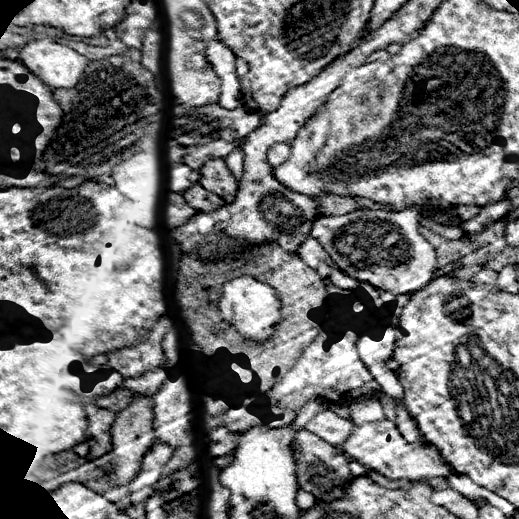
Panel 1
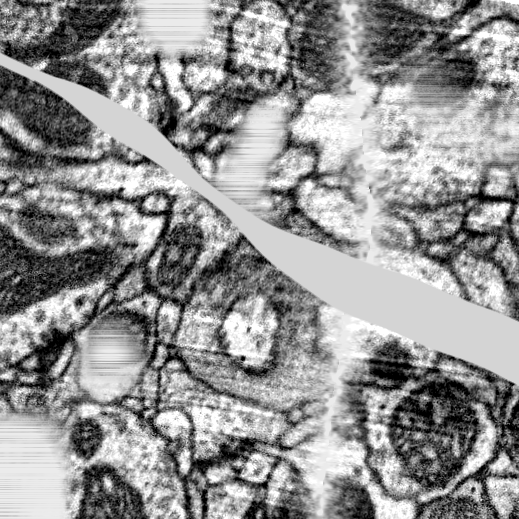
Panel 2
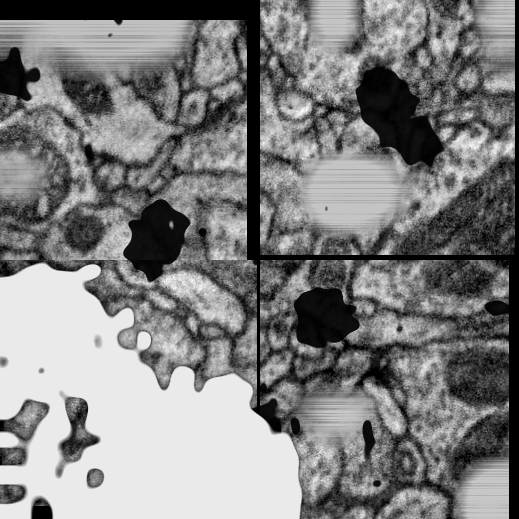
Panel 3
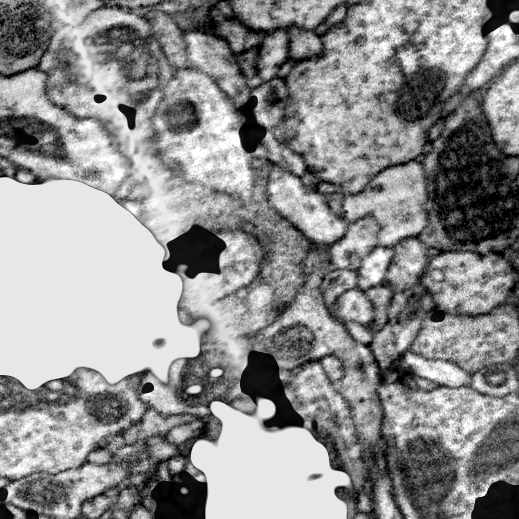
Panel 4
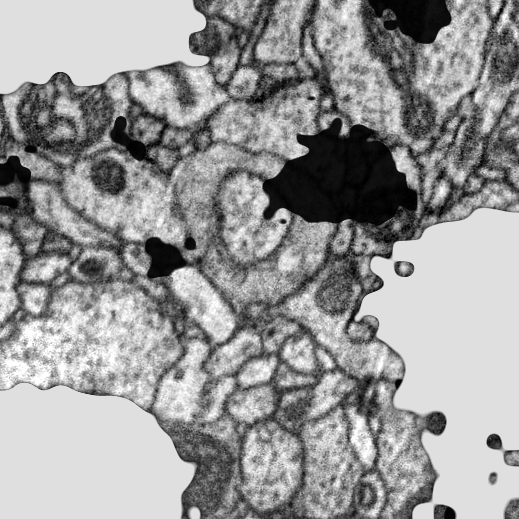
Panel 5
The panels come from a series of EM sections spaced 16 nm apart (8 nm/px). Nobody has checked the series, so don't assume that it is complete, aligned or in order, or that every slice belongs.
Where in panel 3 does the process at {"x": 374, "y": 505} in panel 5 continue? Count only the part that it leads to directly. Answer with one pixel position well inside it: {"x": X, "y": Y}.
{"x": 409, "y": 467}

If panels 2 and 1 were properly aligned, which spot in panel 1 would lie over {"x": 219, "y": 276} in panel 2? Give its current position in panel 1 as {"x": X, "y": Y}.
{"x": 254, "y": 247}

